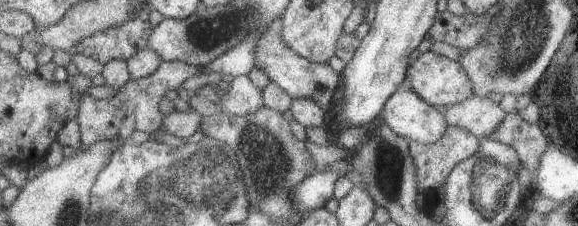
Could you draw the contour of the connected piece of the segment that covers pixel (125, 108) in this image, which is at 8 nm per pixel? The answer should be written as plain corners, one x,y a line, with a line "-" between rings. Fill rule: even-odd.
184,61
163,62
156,73
152,73
146,78
133,78
131,82
128,82
121,90
118,90
118,93
111,99
94,99
90,95
82,95
79,115
77,116
81,129
81,147
88,149
90,145
94,145
94,143
104,139
114,139
117,141
114,145
123,146
134,131
145,132
146,134
162,132
166,116
160,111
160,103
164,99
166,91
180,89
182,83
189,77
194,77
194,75
204,75
204,68
188,65

